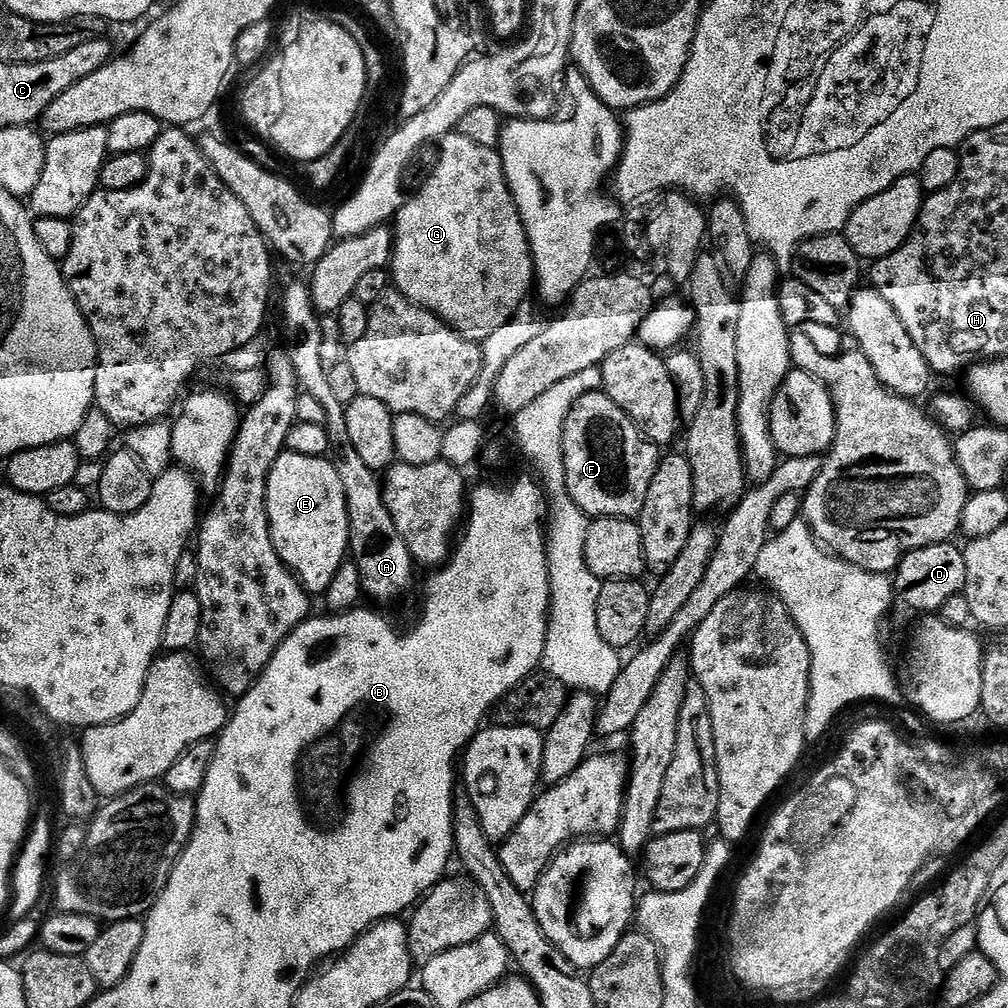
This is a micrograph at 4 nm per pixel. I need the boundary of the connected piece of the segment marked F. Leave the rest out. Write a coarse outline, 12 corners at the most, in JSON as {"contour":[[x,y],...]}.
{"contour":[[601,390],[566,418],[568,493],[636,518],[662,452]]}

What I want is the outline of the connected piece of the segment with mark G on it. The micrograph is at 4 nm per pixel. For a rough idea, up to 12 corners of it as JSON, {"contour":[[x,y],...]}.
{"contour":[[459,130],[394,217],[390,280],[462,339],[534,288],[499,151]]}

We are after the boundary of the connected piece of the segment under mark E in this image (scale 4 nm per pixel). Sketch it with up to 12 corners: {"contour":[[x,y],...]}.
{"contour":[[284,451],[268,479],[274,550],[309,594],[346,563],[331,459]]}

